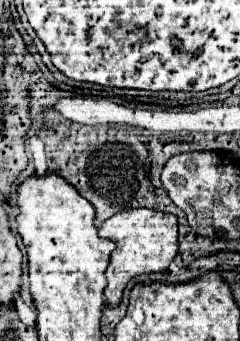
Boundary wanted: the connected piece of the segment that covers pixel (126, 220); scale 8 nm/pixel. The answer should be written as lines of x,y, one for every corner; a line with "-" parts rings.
127,209
121,211
113,217
109,217
101,227
99,235
115,241
115,251
111,255
109,267
105,271
107,275
107,289
105,289
105,299
109,307
117,307
121,303
123,289
127,283
141,275
141,273
159,273
167,271
169,263
177,255
177,217
169,213
161,213
155,209

